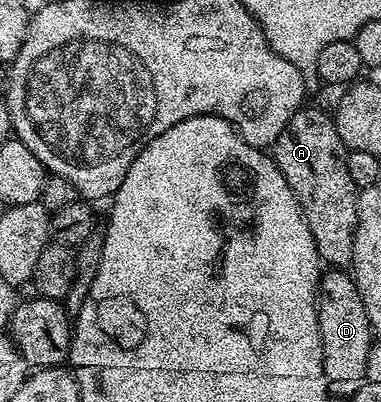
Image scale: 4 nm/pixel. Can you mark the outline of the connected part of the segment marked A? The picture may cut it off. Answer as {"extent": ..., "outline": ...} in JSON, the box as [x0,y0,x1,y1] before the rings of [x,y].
{"extent":[273,109,359,268],"outline":[[[299,109],[285,124],[275,141],[273,157],[281,176],[285,176],[297,196],[320,259],[328,267],[347,268],[353,256],[359,190],[353,176],[349,176],[349,151],[341,136],[337,136],[334,117],[328,111],[326,114],[323,110],[307,109]]]}

